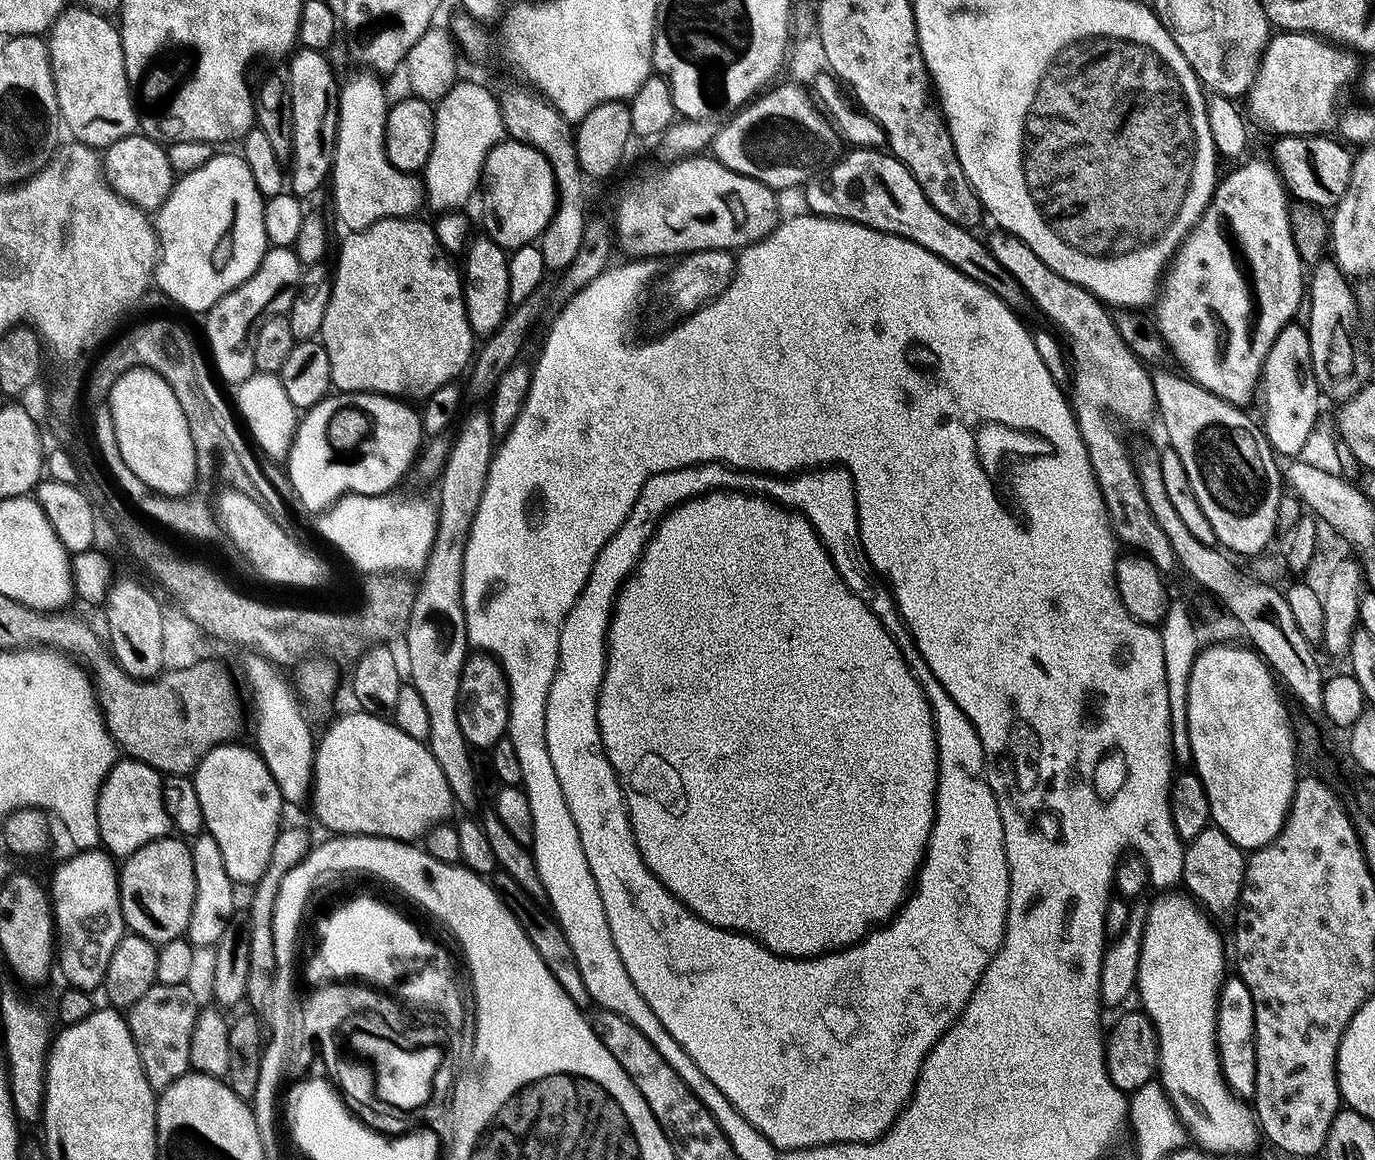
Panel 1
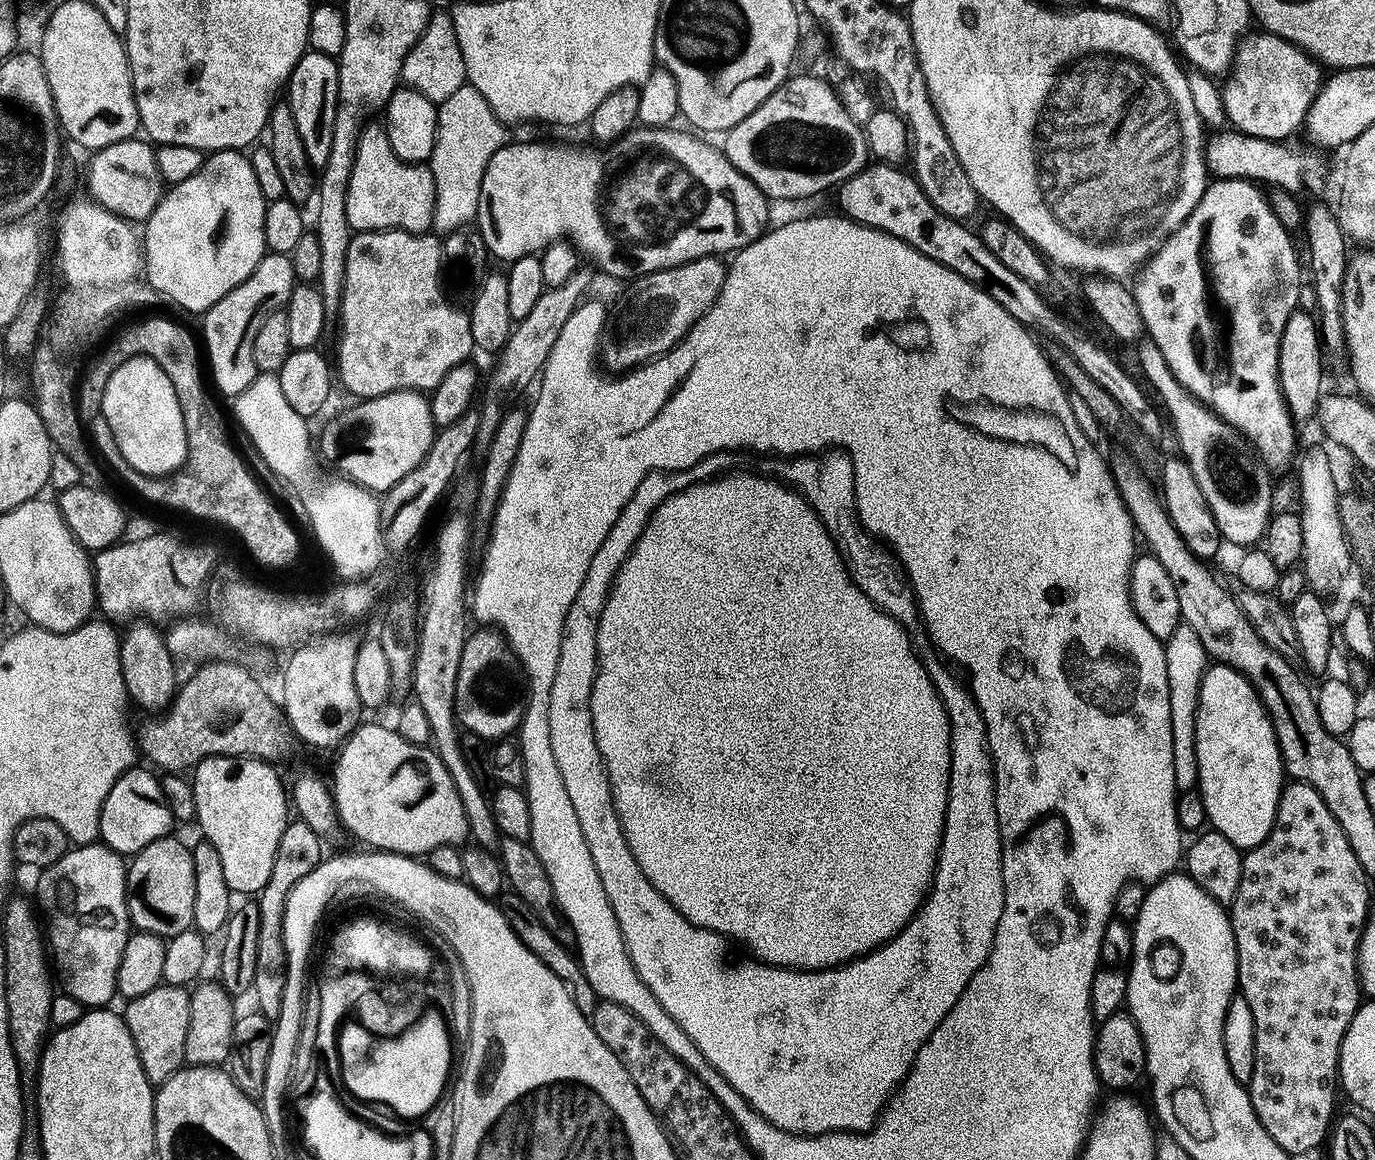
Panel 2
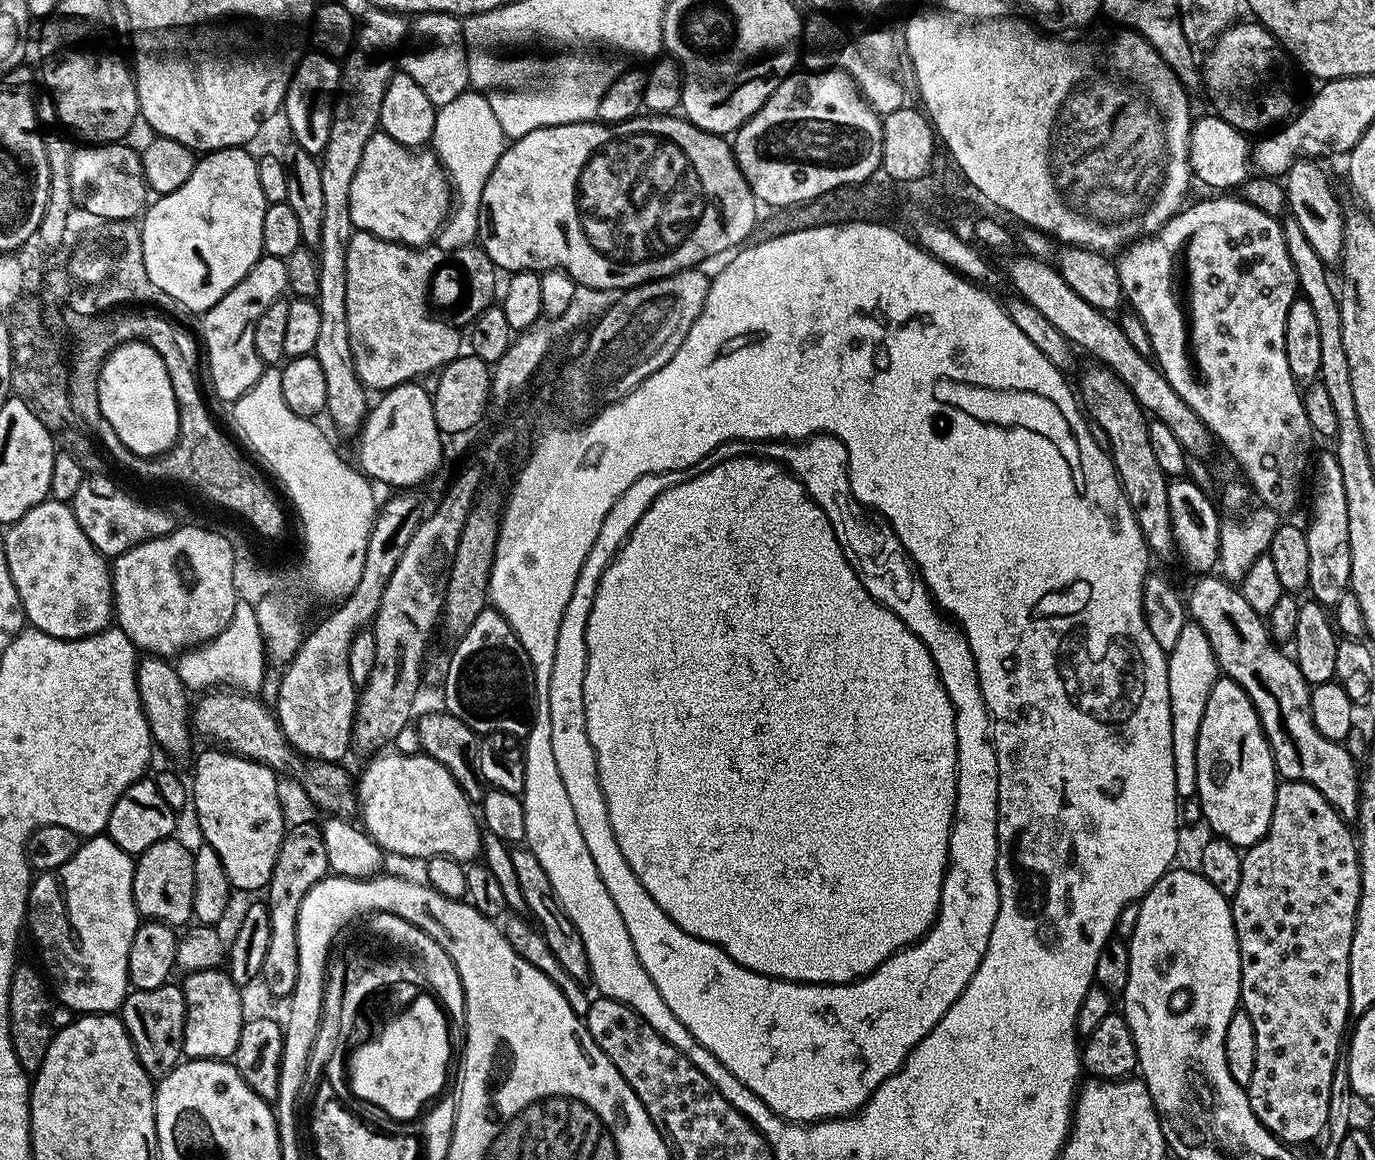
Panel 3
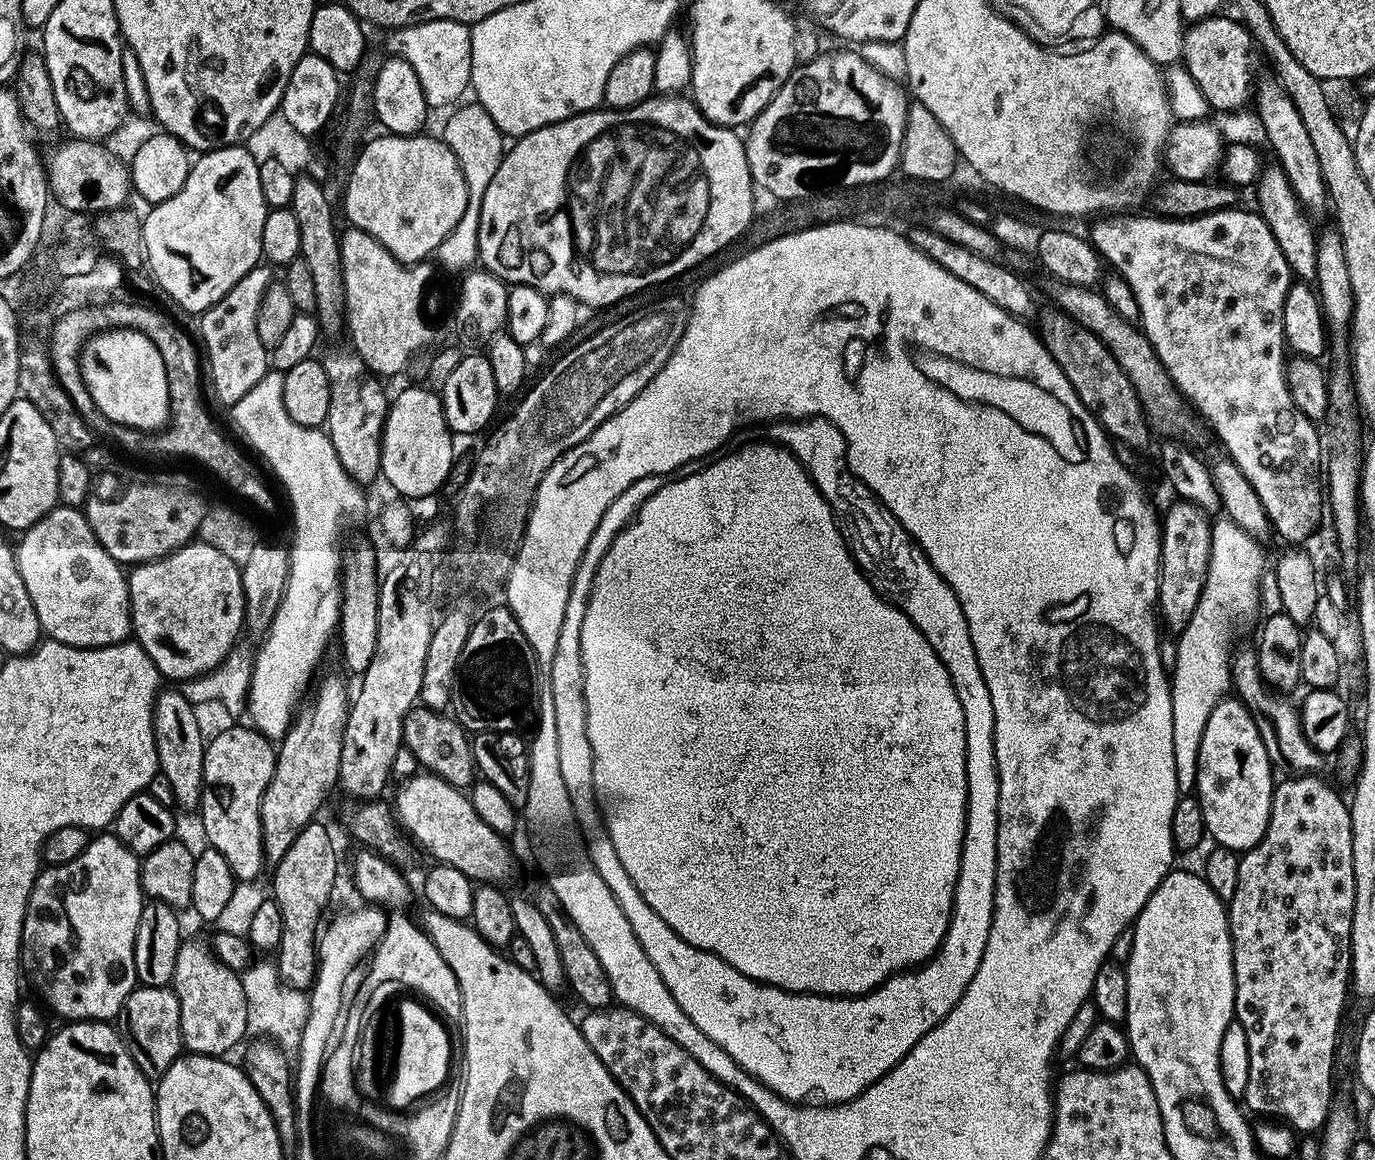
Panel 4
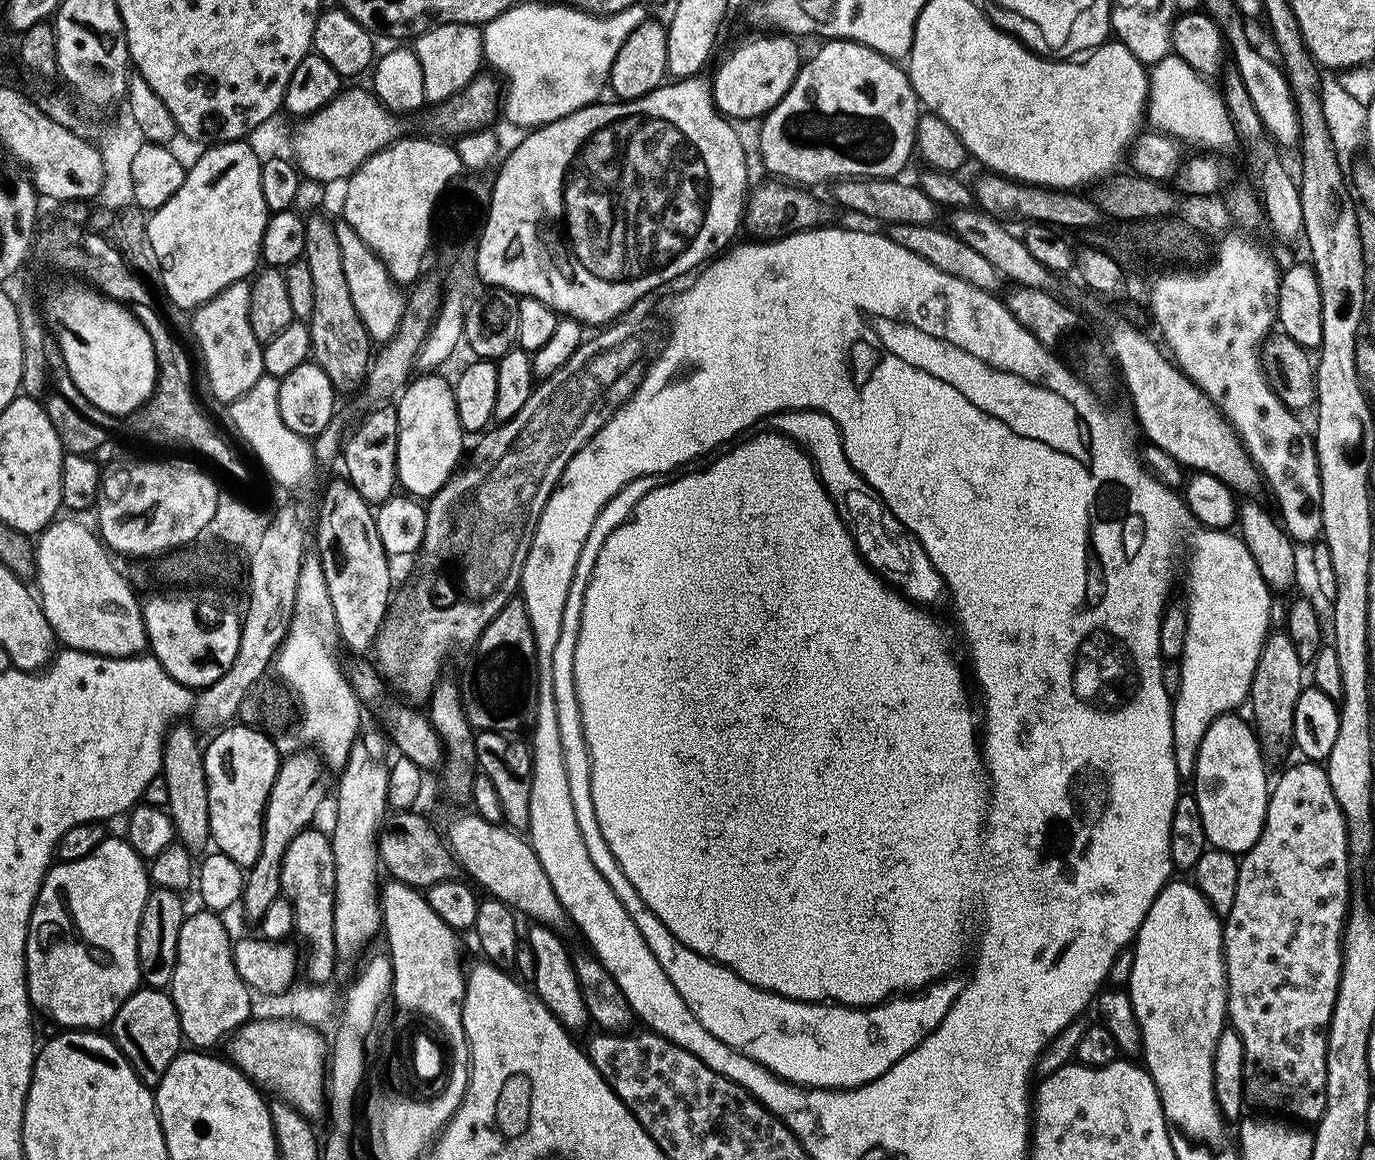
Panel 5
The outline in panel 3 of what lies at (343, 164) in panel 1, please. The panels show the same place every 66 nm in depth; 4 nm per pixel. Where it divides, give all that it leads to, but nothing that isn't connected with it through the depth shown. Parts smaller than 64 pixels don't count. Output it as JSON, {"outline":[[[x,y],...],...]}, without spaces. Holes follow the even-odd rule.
{"outline":[[[379,130],[366,142],[366,150],[362,154],[362,162],[358,162],[354,182],[350,182],[348,205],[353,229],[374,234],[385,242],[392,243],[393,240],[399,246],[422,248],[437,239],[437,233],[450,215],[452,203],[453,193],[450,191],[448,174],[434,151],[407,148]]]}

